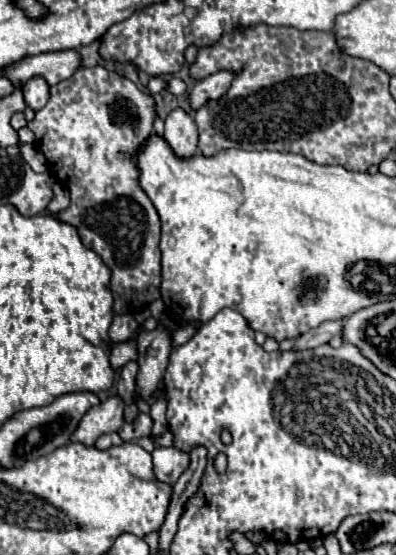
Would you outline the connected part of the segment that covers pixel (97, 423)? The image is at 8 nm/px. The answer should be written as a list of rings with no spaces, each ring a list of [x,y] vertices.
[[[117,396],[93,406],[85,418],[81,418],[81,426],[73,432],[71,442],[85,442],[85,446],[93,446],[95,440],[103,434],[117,432],[123,426],[123,404]]]

